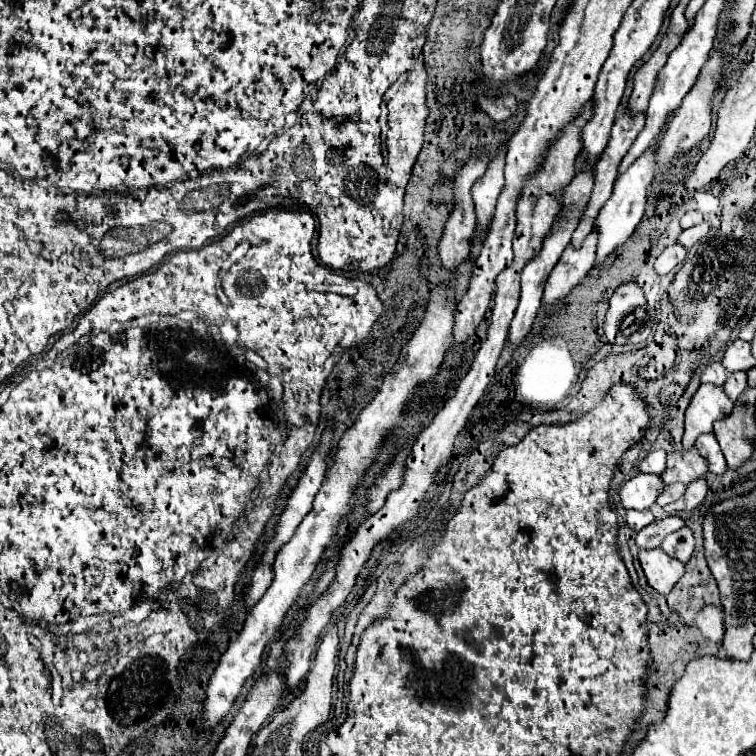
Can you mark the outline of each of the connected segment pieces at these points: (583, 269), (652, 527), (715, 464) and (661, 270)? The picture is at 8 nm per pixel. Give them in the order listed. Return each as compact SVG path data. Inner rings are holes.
M596 227L590 231L582 247L574 249L574 245L568 245L552 269L546 289L544 289L544 303L550 305L562 297L566 297L592 269L594 257L596 257L596 245L598 245L598 233Z
M678 515L666 517L662 521L654 521L646 529L638 531L636 545L638 545L638 549L658 549L662 545L662 541L666 539L666 535L674 533L682 525L684 525L684 521Z
M712 433L700 435L698 441L696 441L696 449L708 461L708 467L710 467L712 473L722 475L728 469L728 465L724 461L724 455L720 451L720 445L718 445L718 441L716 441L716 437Z
M674 243L674 245L666 247L666 249L658 255L658 259L656 259L656 265L654 265L656 273L658 273L658 275L670 273L676 265L680 265L680 263L686 259L686 253L688 253L686 247L682 247L680 243Z

